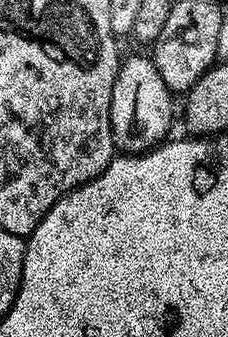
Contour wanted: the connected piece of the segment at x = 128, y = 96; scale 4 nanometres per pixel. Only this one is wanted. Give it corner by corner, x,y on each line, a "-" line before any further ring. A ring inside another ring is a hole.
149,55
130,56
127,60
125,57
112,86
110,103
110,125
115,149
122,154
137,154
157,148
171,135
170,123
175,123
176,120
172,110
173,101
174,96
170,88
164,86
164,78
160,78

